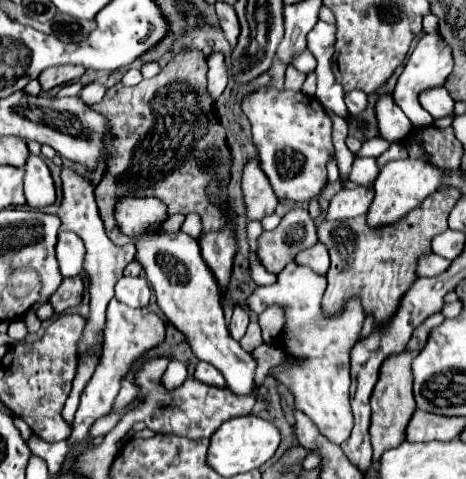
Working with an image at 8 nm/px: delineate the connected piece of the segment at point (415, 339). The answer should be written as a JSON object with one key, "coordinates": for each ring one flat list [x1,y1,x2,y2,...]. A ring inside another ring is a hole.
{"coordinates":[[441,312,435,314,435,316,431,316,431,318,427,318,427,320,413,332,413,336,411,336,407,348,411,348,411,350,421,350,421,348,425,346,425,342,427,342,429,332,431,332,435,326,439,326,441,320,443,320,443,314,441,314]]}

